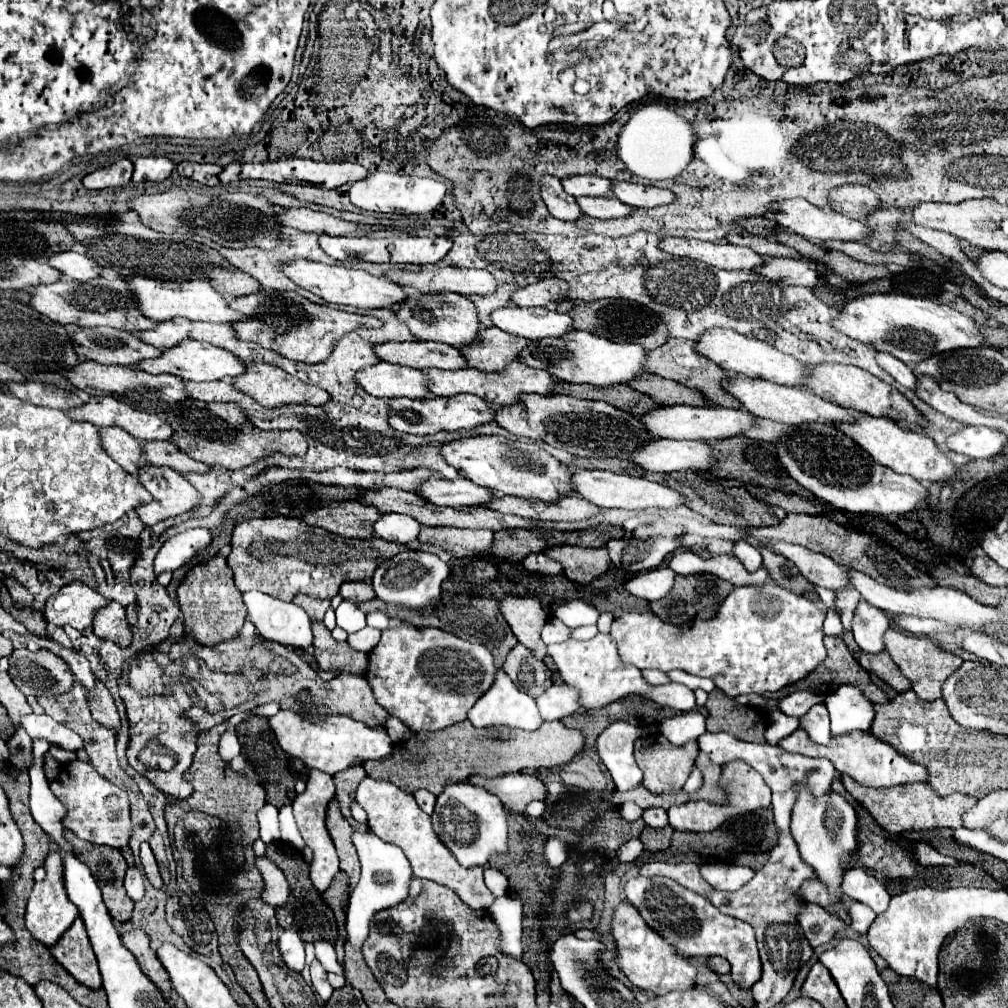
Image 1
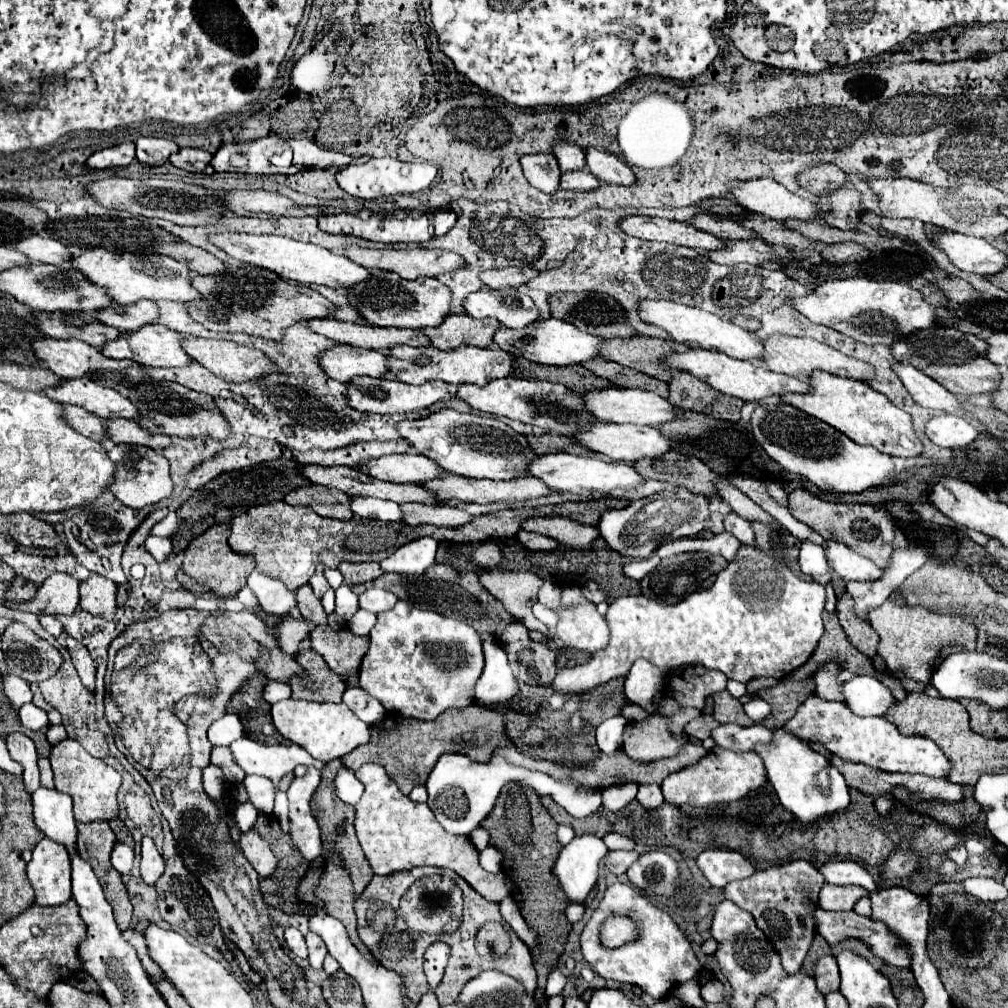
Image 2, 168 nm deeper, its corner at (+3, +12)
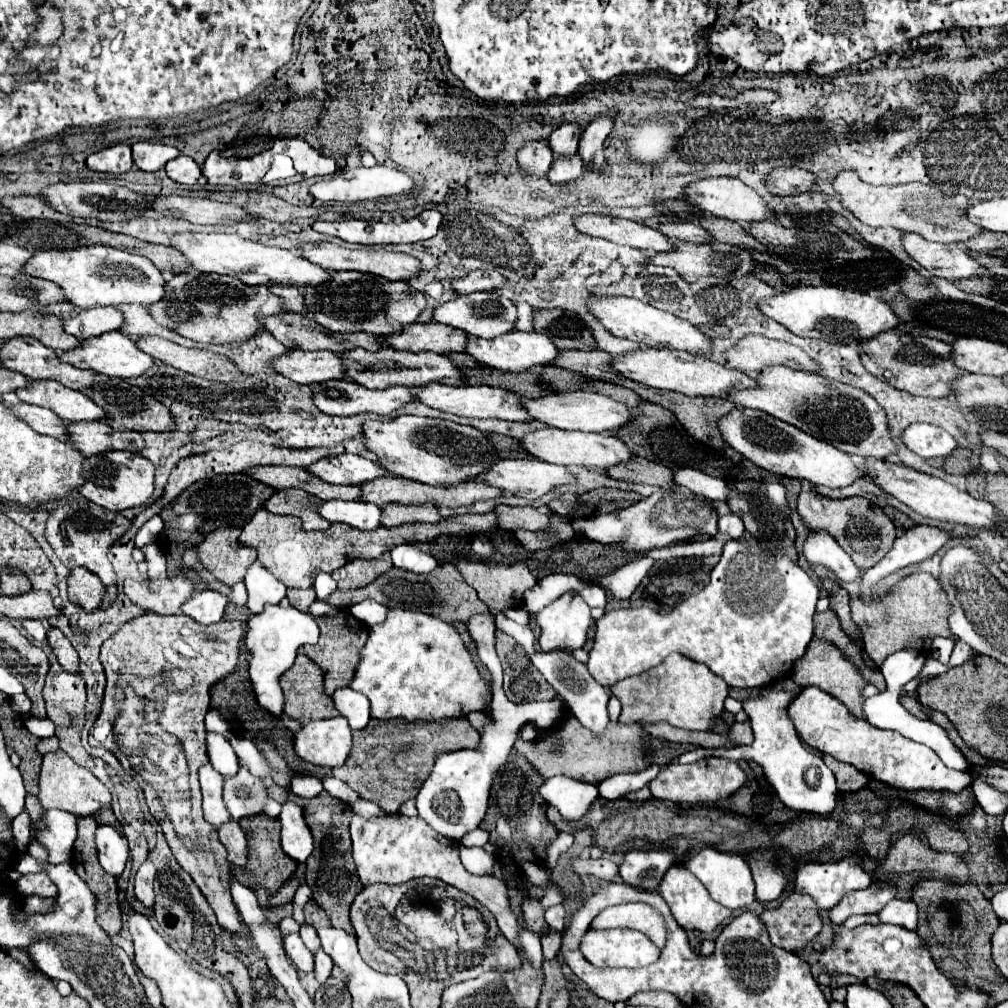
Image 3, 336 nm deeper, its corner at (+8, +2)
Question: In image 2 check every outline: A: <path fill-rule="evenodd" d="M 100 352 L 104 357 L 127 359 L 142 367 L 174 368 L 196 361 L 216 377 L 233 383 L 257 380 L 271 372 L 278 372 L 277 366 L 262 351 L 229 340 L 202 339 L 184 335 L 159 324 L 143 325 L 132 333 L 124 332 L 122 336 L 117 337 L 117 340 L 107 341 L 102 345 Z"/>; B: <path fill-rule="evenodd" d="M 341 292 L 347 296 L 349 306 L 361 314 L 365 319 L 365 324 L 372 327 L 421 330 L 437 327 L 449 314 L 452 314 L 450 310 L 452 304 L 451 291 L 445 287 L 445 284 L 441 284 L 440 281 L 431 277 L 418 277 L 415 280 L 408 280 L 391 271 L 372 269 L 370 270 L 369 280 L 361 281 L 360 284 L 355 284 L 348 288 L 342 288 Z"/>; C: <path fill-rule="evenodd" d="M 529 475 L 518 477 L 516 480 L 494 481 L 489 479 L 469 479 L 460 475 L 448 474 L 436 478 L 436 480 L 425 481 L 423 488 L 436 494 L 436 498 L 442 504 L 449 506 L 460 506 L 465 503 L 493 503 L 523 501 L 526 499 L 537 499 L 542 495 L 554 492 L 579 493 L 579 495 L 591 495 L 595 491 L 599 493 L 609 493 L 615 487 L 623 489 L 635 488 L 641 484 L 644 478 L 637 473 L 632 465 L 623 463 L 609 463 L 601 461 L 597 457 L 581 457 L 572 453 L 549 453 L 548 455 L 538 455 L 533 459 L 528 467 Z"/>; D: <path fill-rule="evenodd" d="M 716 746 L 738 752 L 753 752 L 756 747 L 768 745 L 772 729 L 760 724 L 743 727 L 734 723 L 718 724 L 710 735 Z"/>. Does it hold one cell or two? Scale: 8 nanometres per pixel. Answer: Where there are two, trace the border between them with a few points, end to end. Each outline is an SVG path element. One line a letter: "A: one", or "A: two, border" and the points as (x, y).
A: two, border (185, 335), (180, 341), (180, 345), (192, 360)
B: one
C: two, border (529, 475), (540, 479), (552, 490)
D: one

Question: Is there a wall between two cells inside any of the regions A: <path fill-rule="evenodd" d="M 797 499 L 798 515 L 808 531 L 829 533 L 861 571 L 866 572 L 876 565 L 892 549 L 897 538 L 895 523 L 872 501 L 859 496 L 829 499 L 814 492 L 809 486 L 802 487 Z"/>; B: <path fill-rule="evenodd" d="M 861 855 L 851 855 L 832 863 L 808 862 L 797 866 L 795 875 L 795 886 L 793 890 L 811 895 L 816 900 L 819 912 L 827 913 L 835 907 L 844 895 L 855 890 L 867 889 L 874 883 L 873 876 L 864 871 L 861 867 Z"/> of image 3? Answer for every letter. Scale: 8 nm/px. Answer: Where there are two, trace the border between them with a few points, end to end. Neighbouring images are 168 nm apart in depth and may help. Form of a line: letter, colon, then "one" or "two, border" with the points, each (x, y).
A: one
B: one

